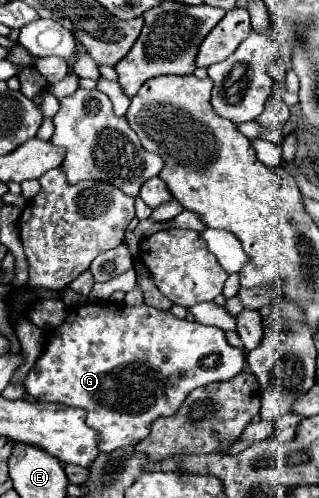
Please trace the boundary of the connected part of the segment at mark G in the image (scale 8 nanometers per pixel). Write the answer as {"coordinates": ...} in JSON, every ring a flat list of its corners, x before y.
{"coordinates":[[114,302,84,304,70,310,64,324,54,328,34,368,28,372,26,392,42,402,62,402,84,408,88,412,88,426,100,432,100,452,112,452,122,446,144,440,150,426,160,416,172,416,184,396,208,382,232,380,244,370,246,352,226,342,220,328,188,322,172,316,166,310,152,306,126,306]]}

